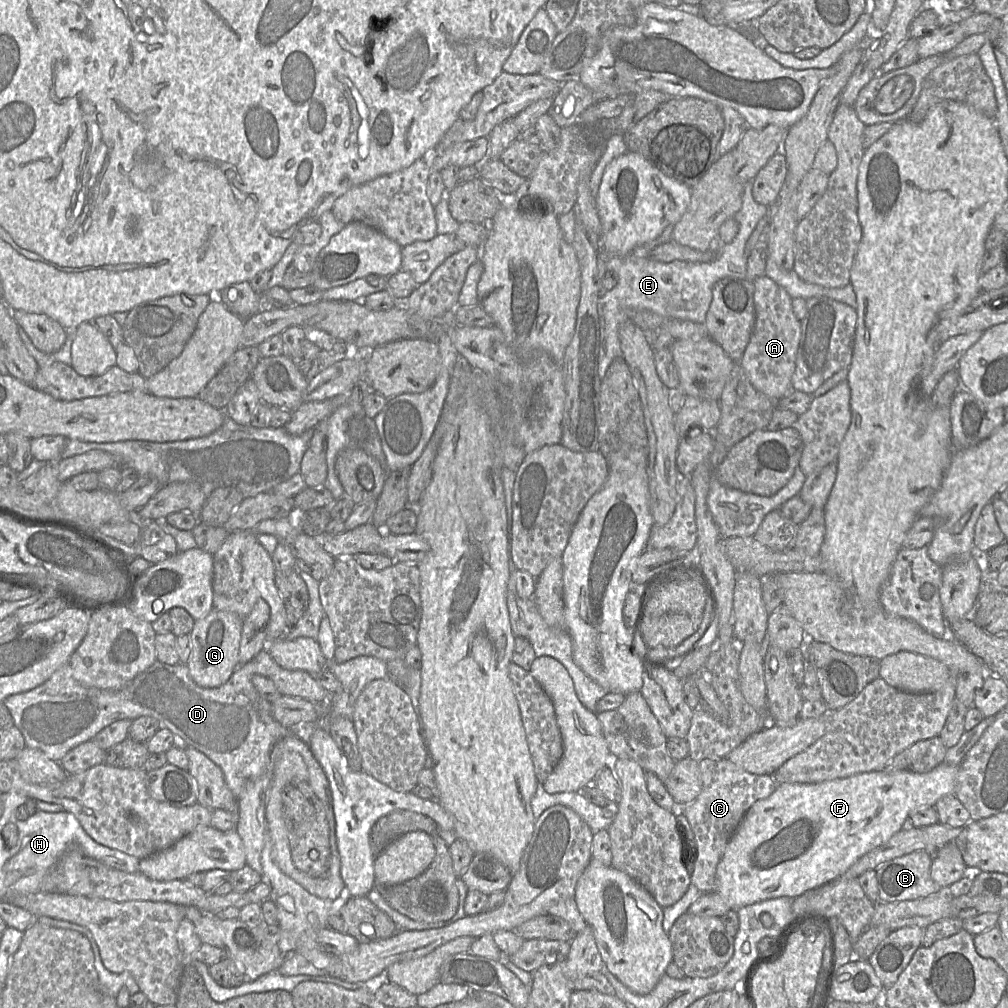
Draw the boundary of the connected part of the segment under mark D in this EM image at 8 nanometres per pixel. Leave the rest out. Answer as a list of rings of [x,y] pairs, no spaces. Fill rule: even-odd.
[[[156,661],[122,689],[102,690],[81,685],[73,678],[67,664],[55,671],[42,685],[27,692],[10,695],[3,703],[8,708],[14,725],[22,733],[26,746],[41,750],[47,758],[56,762],[74,747],[92,740],[102,729],[115,721],[133,721],[141,716],[151,716],[160,722],[160,728],[168,728],[180,744],[197,749],[218,765],[223,771],[228,788],[238,800],[246,785],[269,768],[271,750],[279,740],[294,734],[308,744],[317,725],[299,722],[286,727],[280,724],[273,716],[271,702],[262,697],[253,685],[251,679],[254,674],[254,666],[244,664],[236,669],[224,685],[218,688],[203,688],[192,680],[187,665],[168,665]]]

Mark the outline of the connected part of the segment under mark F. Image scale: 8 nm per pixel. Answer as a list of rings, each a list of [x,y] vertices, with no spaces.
[[[943,761],[927,773],[872,771],[819,783],[779,784],[768,798],[755,802],[749,808],[735,833],[730,838],[717,866],[716,890],[714,893],[720,895],[731,906],[732,910],[738,910],[744,906],[767,899],[779,897],[795,898],[810,890],[833,882],[841,877],[863,855],[886,843],[894,834],[904,829],[909,823],[909,815],[913,810],[920,807],[934,807],[941,797],[955,794],[957,773],[958,766],[953,766]]]

